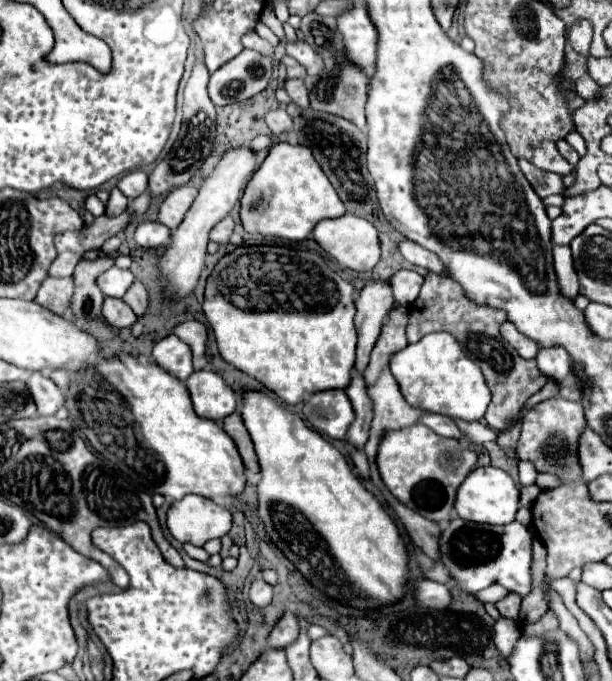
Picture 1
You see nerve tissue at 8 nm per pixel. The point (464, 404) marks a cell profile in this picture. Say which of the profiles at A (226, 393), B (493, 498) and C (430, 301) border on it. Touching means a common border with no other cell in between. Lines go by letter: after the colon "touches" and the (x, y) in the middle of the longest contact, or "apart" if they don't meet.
A: apart
B: apart
C: touches (468, 357)

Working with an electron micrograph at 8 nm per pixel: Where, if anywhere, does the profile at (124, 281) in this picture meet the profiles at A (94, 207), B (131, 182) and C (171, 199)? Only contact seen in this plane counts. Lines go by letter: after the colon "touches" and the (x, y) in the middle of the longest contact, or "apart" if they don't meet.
A: apart
B: apart
C: apart

